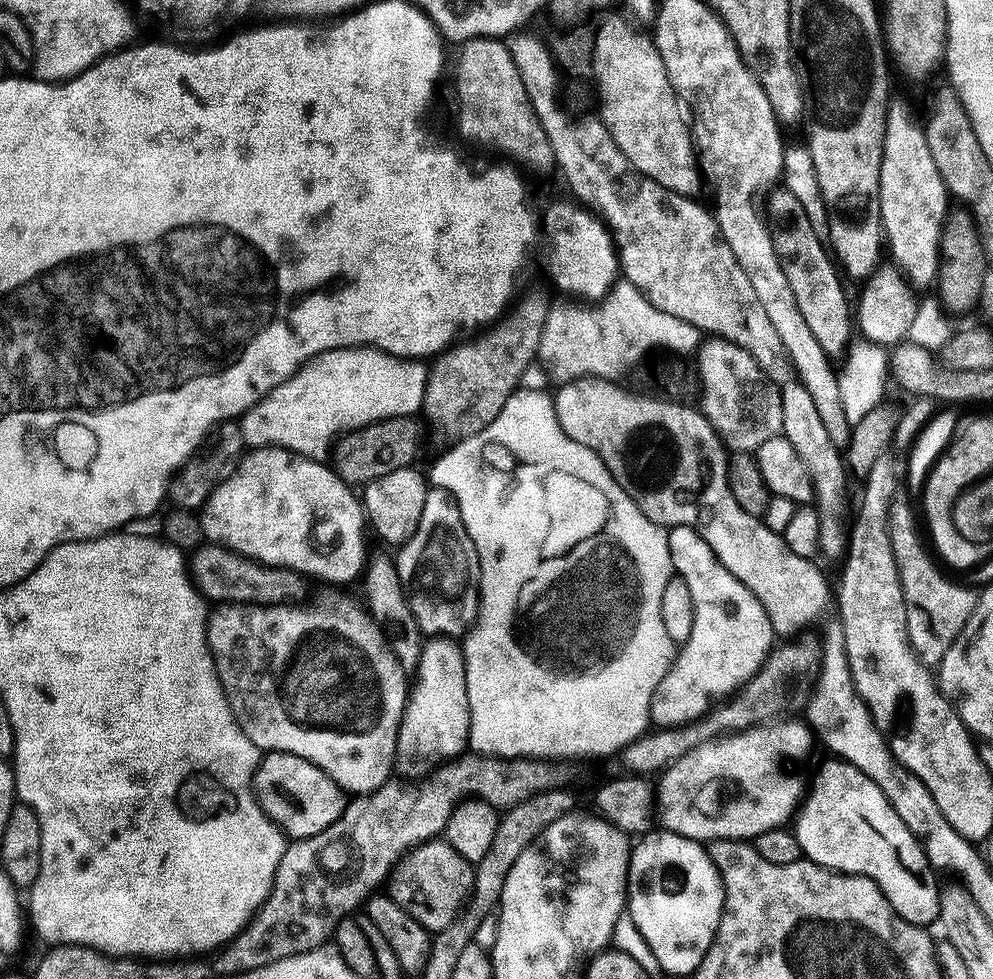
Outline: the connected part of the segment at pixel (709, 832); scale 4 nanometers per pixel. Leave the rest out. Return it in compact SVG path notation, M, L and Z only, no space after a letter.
M785 719L779 726L745 728L682 754L678 762L659 773L660 785L654 788L659 827L701 842L748 842L766 830L787 825L801 803L802 788L800 792L794 777L784 776L784 760L796 760L814 745L812 729L796 720Z

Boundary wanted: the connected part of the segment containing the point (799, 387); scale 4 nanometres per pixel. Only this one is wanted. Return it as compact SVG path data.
M793 382L787 389L783 389L780 401L782 402L782 418L784 419L784 430L782 435L790 442L790 446L794 446L794 450L798 450L798 454L812 475L812 481L816 486L815 499L821 500L824 504L836 504L840 500L840 494L844 486L844 476L846 477L846 460L842 455L841 449L830 438L830 434L826 434L826 426L822 424L822 418L818 418L818 409L814 407L814 402L810 402L810 394L805 390L804 385L799 382Z

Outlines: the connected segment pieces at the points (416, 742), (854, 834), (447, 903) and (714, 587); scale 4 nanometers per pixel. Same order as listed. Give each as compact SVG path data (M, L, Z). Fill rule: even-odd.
M432 640L421 650L414 675L416 682L411 683L396 739L394 768L404 776L427 777L468 748L470 702L466 694L466 666L461 647L452 644L455 643Z
M839 758L828 761L816 772L812 789L807 789L794 816L794 835L801 853L815 864L834 872L849 872L873 880L886 894L896 915L908 924L935 925L940 914L937 873L926 858L924 846L898 818L882 790L862 770Z
M437 838L405 852L397 860L387 881L386 892L395 904L406 910L406 914L410 914L423 928L435 934L446 930L461 918L466 908L464 903L469 903L474 886L473 865L462 858L462 854L458 854L447 839Z
M690 526L672 528L668 532L668 545L675 575L681 576L686 586L690 586L690 598L694 598L694 630L690 630L690 638L677 651L668 673L662 682L658 682L656 692L652 695L650 720L656 728L675 728L678 724L691 724L693 720L700 719L721 698L743 688L774 647L772 623L756 595L742 581L734 578L726 566L722 566L714 550L710 550L710 546L695 530Z

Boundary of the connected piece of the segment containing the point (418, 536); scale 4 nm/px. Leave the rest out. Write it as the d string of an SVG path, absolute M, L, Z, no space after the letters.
M429 490L426 506L422 506L422 518L418 518L418 530L406 543L399 545L394 559L398 578L402 582L404 599L412 612L412 621L425 637L456 638L463 637L476 623L480 614L480 563L478 550L460 517L460 511L451 496L439 490Z

